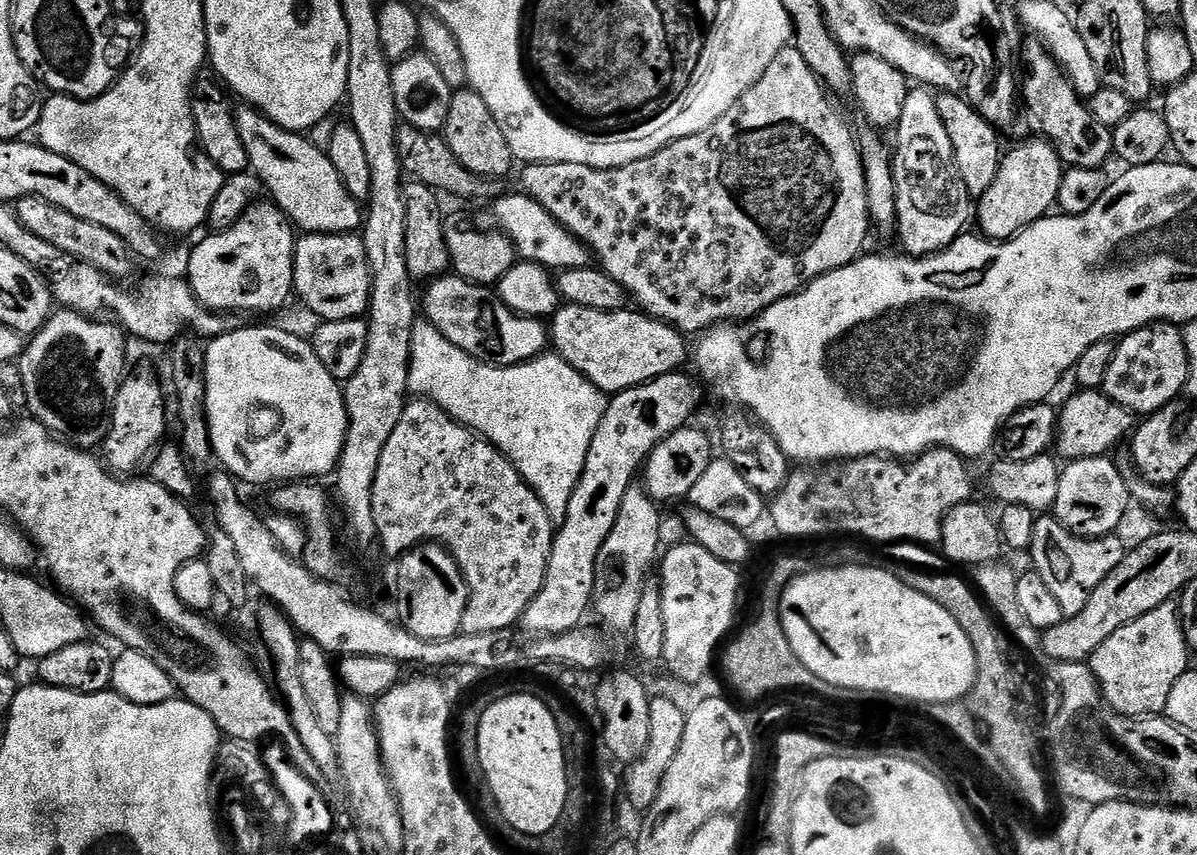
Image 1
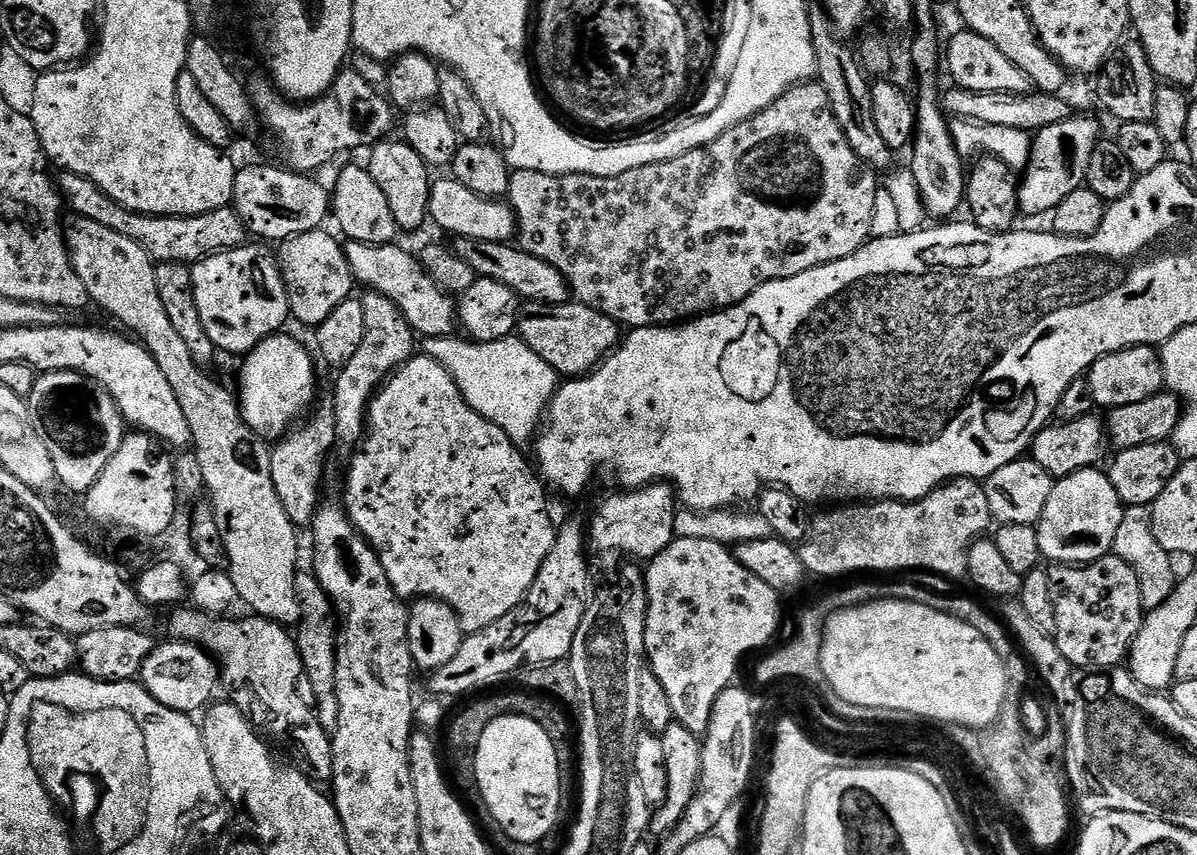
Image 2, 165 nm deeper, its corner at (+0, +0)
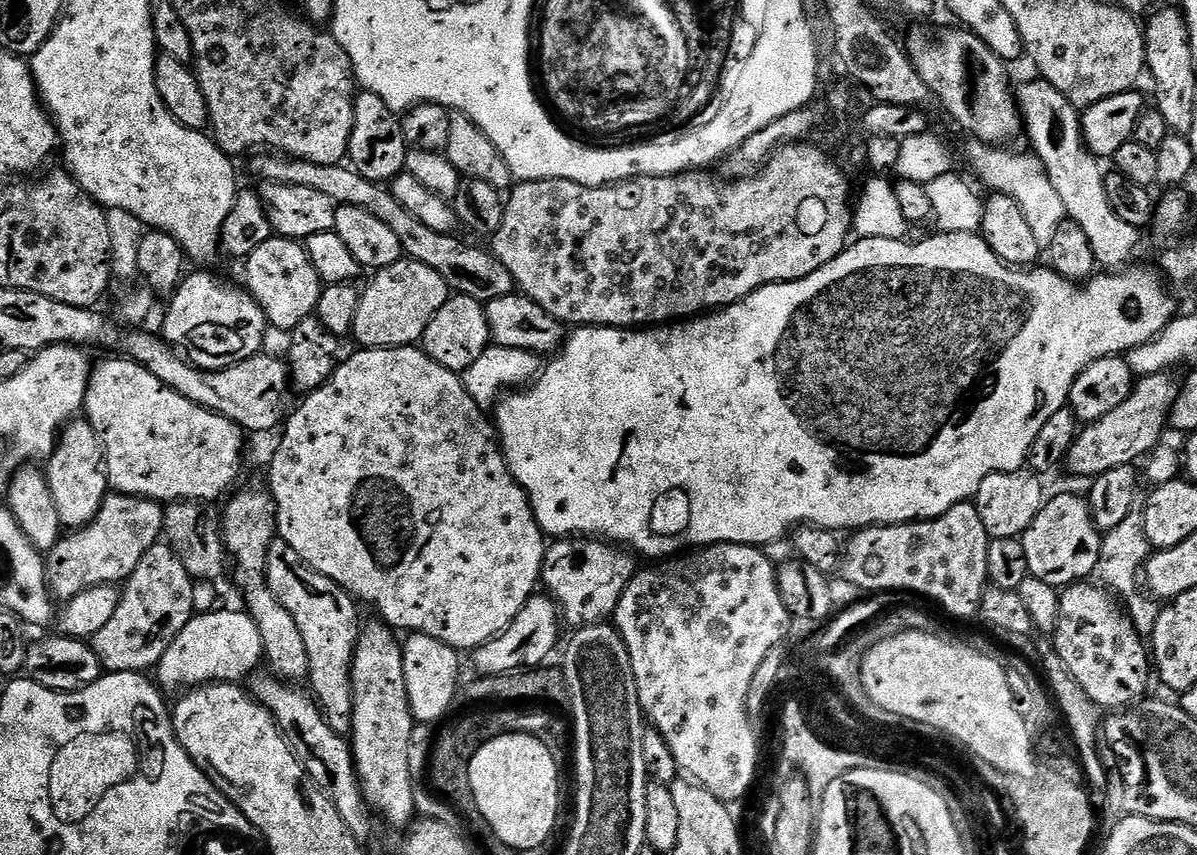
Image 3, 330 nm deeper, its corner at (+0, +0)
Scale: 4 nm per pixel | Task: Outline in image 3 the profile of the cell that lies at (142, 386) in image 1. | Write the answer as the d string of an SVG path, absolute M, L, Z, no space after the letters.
M109 494L105 496L98 514L85 528L78 528L61 535L52 551L46 556L46 575L48 590L57 601L67 602L80 592L86 591L99 584L119 585L127 581L133 570L142 562L142 554L153 548L161 539L164 531L163 503L154 500L145 500L143 496L121 496Z

